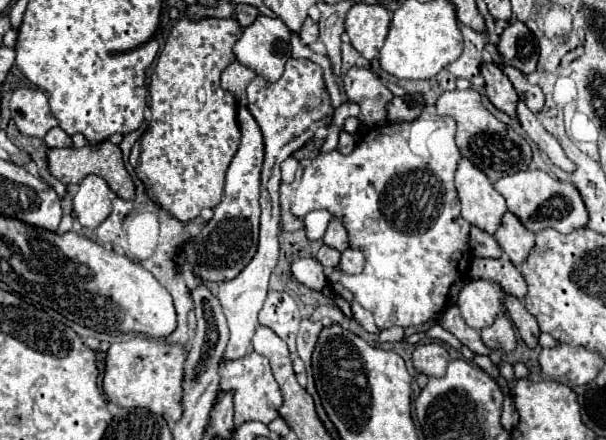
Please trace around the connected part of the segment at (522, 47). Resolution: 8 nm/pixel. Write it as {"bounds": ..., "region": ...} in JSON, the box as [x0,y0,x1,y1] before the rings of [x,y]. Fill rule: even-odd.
{"bounds":[499,21,539,75],"region":[[[511,21],[499,39],[499,53],[505,65],[517,67],[525,75],[537,69],[539,47],[533,33],[521,21]]]}

